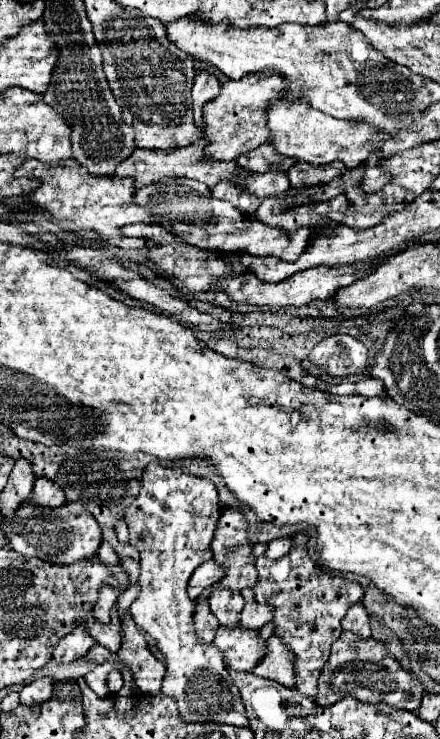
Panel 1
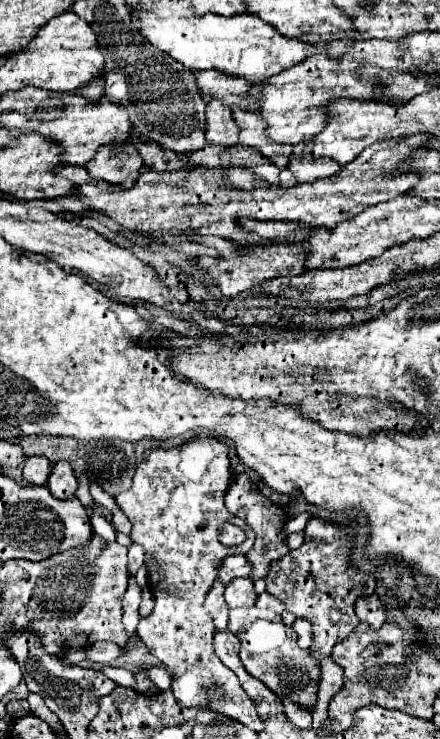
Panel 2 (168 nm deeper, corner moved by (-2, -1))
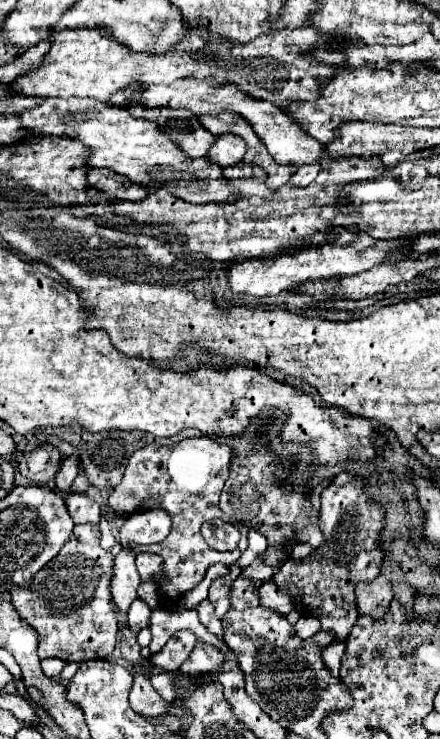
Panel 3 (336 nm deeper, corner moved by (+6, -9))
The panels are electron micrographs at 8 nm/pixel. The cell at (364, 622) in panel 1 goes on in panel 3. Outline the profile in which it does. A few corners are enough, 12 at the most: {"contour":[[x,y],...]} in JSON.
{"contour":[[384,574],[356,586],[360,614],[382,618],[392,600]]}

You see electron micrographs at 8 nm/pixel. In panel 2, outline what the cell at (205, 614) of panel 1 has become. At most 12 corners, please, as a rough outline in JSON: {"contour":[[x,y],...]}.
{"contour":[[214,582],[206,594],[206,612],[216,630],[226,630],[228,606],[224,584]]}

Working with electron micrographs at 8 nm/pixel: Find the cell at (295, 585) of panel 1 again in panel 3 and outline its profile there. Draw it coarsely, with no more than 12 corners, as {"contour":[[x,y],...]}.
{"contour":[[340,472],[322,492],[328,540],[274,574],[294,606],[344,640],[354,588],[384,560],[384,508]]}

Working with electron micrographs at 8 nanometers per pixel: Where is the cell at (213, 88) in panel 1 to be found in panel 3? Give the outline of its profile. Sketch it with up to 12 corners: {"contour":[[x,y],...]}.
{"contour":[[220,136],[208,158],[226,166],[242,162],[246,142],[240,136]]}

